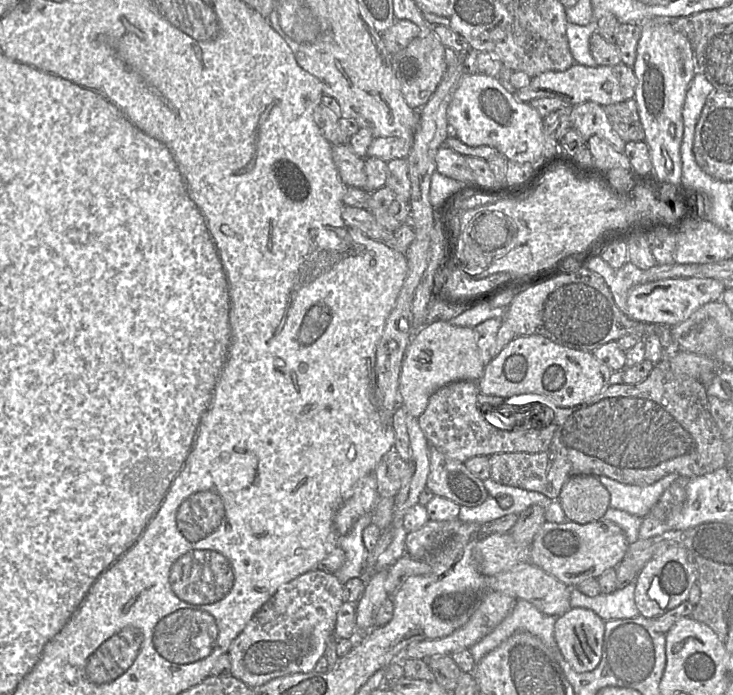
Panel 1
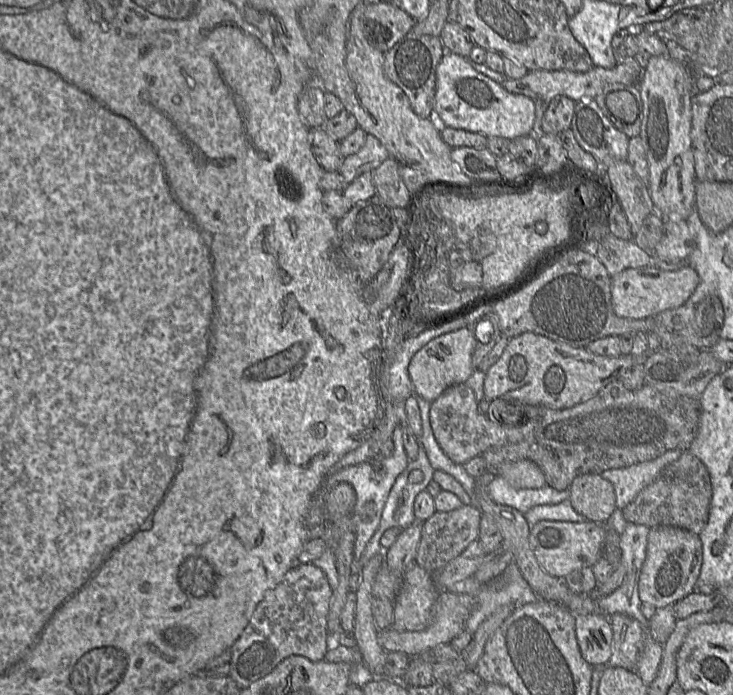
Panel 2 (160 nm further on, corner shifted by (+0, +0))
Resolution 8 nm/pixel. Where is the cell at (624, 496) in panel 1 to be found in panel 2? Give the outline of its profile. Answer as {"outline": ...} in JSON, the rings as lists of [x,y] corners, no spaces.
{"outline":[[[681,449],[668,450],[653,460],[600,473],[601,477],[611,482],[614,487],[616,508],[626,507],[667,465],[678,460],[682,452]]]}

